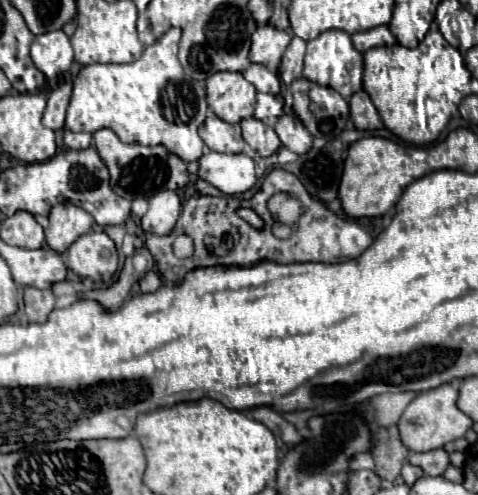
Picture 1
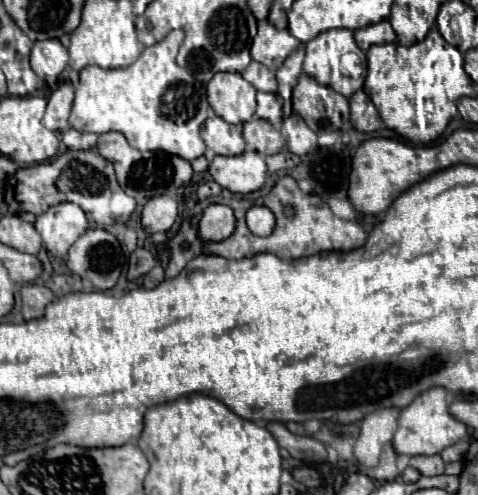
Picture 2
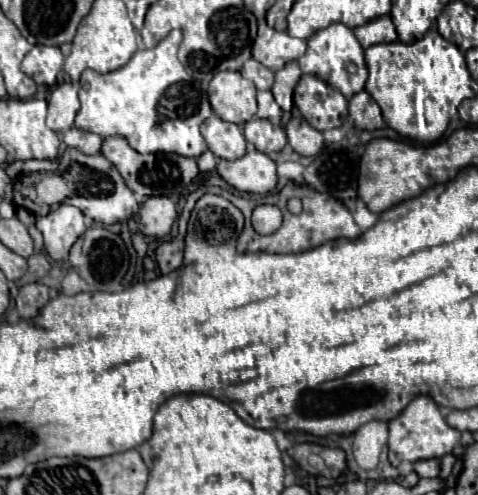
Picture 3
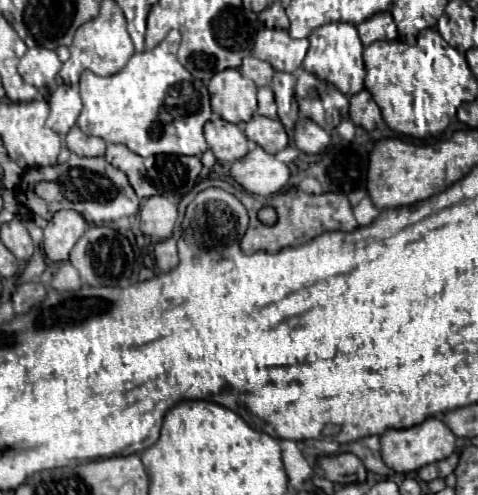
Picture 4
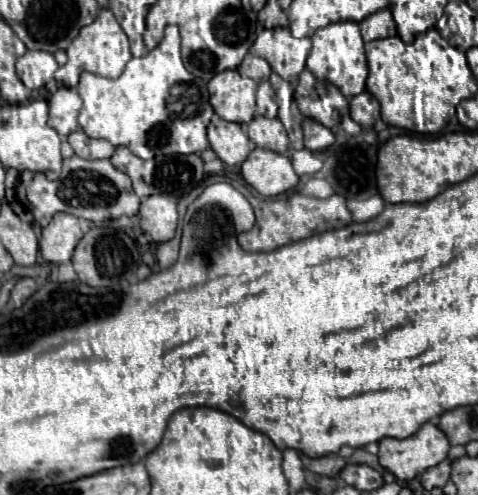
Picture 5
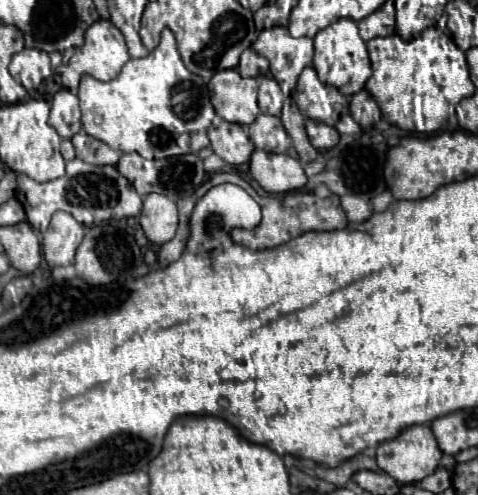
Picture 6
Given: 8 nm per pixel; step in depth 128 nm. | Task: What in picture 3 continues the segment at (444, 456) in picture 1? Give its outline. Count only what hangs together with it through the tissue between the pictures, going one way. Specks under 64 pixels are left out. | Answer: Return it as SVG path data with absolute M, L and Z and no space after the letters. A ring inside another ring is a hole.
M438 458L418 460L418 462L414 462L414 470L420 478L436 478L440 474L440 460Z

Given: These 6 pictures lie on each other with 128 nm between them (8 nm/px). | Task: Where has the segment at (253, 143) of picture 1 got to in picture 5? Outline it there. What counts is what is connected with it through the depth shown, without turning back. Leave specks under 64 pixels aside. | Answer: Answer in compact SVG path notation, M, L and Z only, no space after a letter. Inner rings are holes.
M254 116L248 124L248 138L260 148L284 154L288 150L288 134L278 118Z

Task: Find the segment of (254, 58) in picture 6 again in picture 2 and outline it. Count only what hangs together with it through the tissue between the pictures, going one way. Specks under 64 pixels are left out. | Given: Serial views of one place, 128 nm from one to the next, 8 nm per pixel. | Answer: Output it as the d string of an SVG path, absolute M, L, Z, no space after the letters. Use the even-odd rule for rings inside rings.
M250 62L250 66L244 70L244 80L248 80L256 90L260 92L276 92L276 76L272 70L268 70L260 62Z

